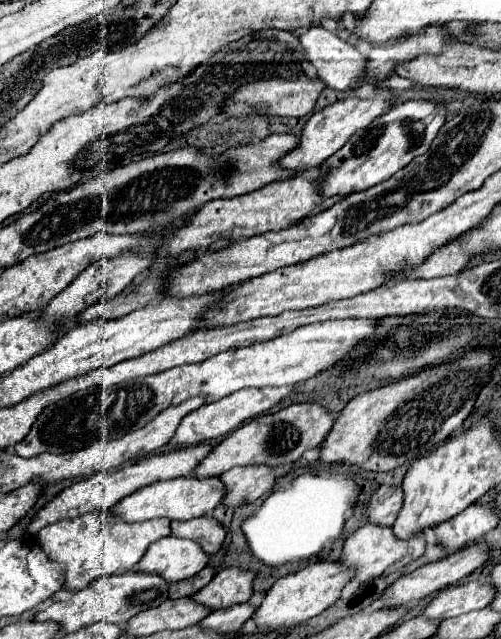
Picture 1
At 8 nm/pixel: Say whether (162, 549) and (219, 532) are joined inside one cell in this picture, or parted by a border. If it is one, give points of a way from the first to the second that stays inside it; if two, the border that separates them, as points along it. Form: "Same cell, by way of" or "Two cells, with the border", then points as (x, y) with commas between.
Two cells, with the border (171, 534), (179, 538), (188, 538), (194, 540), (195, 542), (199, 542), (201, 548), (210, 556)

